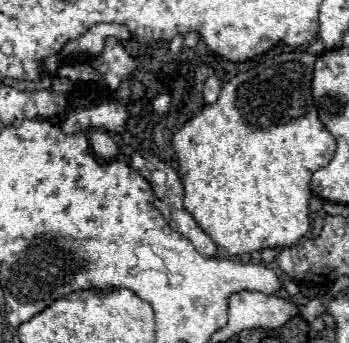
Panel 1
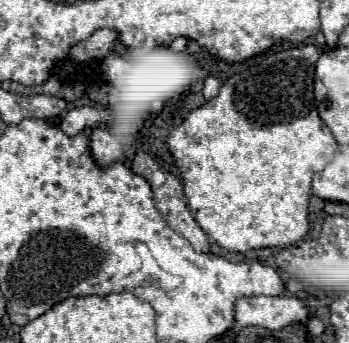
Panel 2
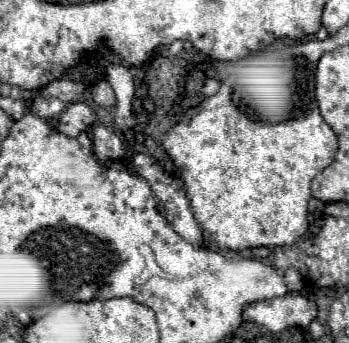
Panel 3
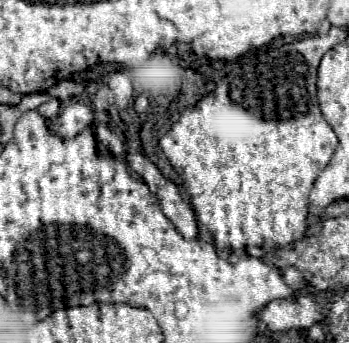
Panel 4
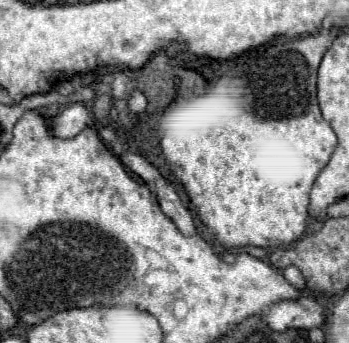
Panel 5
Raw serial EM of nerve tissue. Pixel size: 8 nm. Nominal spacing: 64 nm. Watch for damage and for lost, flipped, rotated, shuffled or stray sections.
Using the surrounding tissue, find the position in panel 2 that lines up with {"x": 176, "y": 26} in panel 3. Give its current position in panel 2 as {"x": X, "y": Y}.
{"x": 176, "y": 26}

